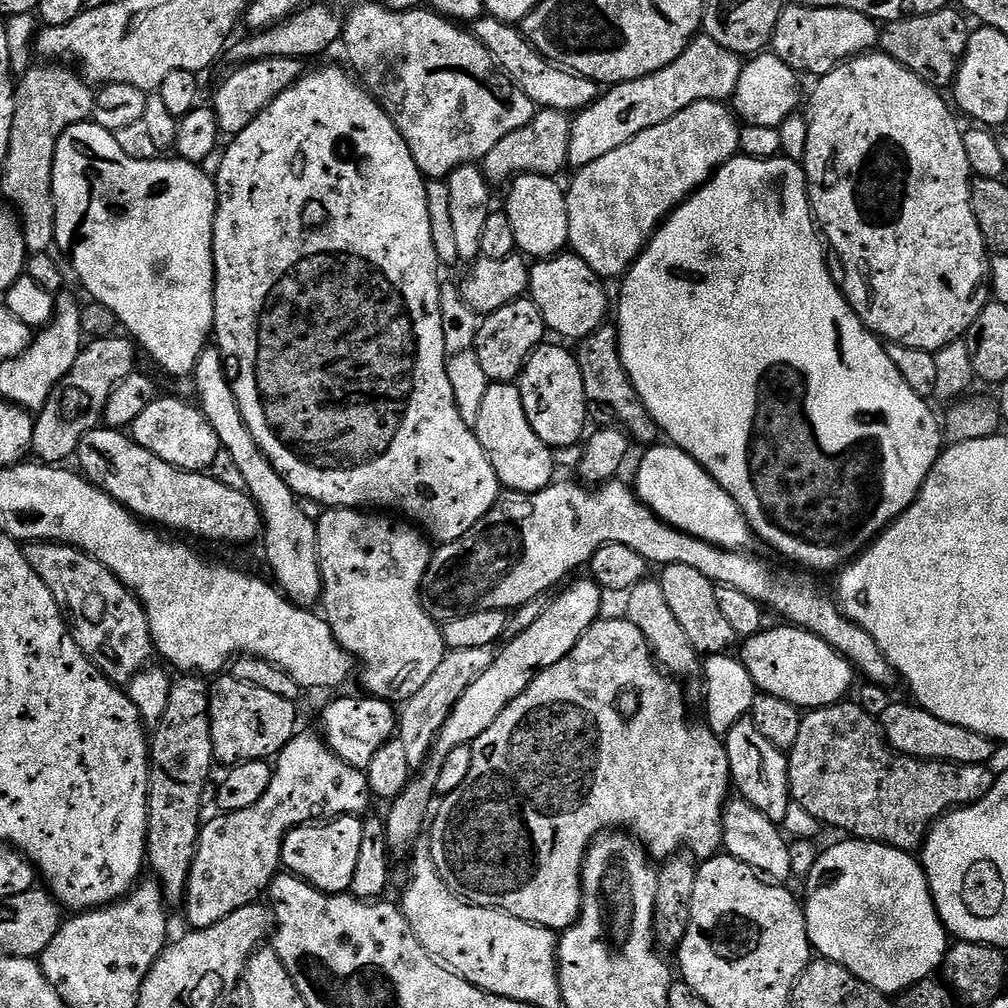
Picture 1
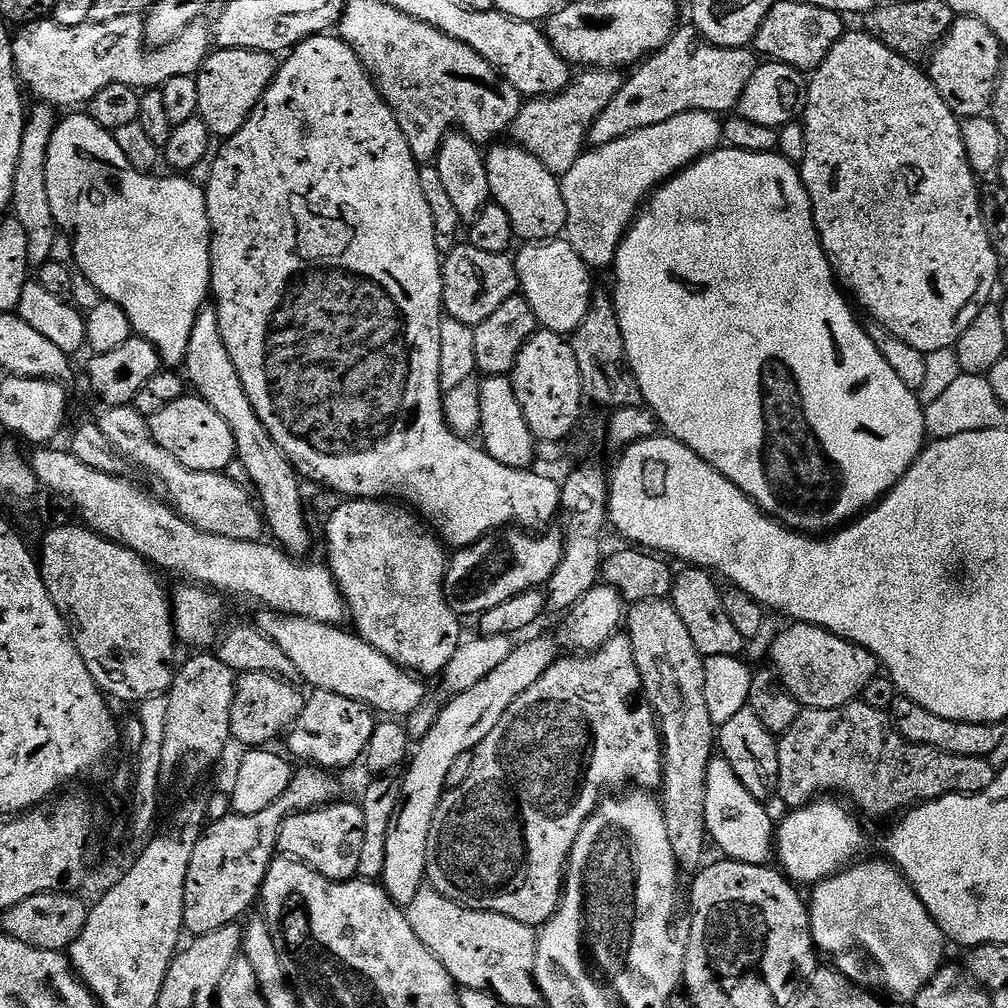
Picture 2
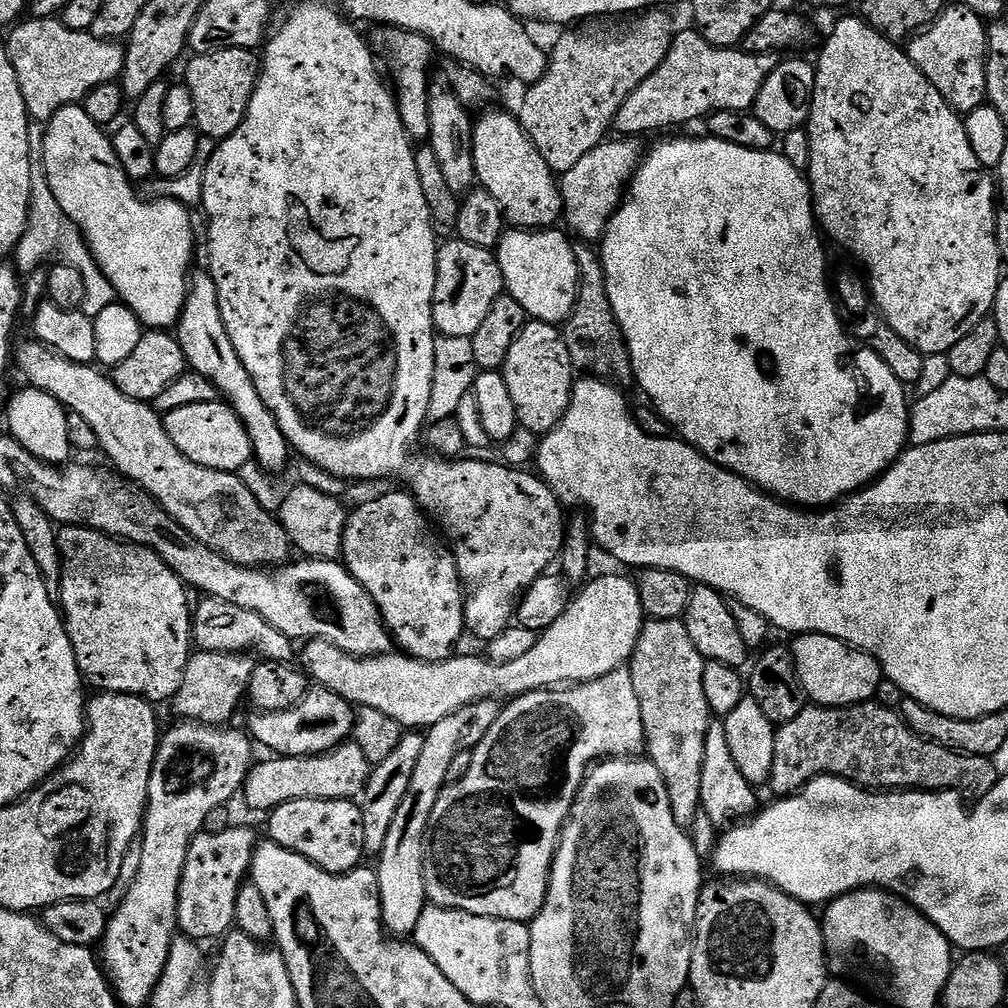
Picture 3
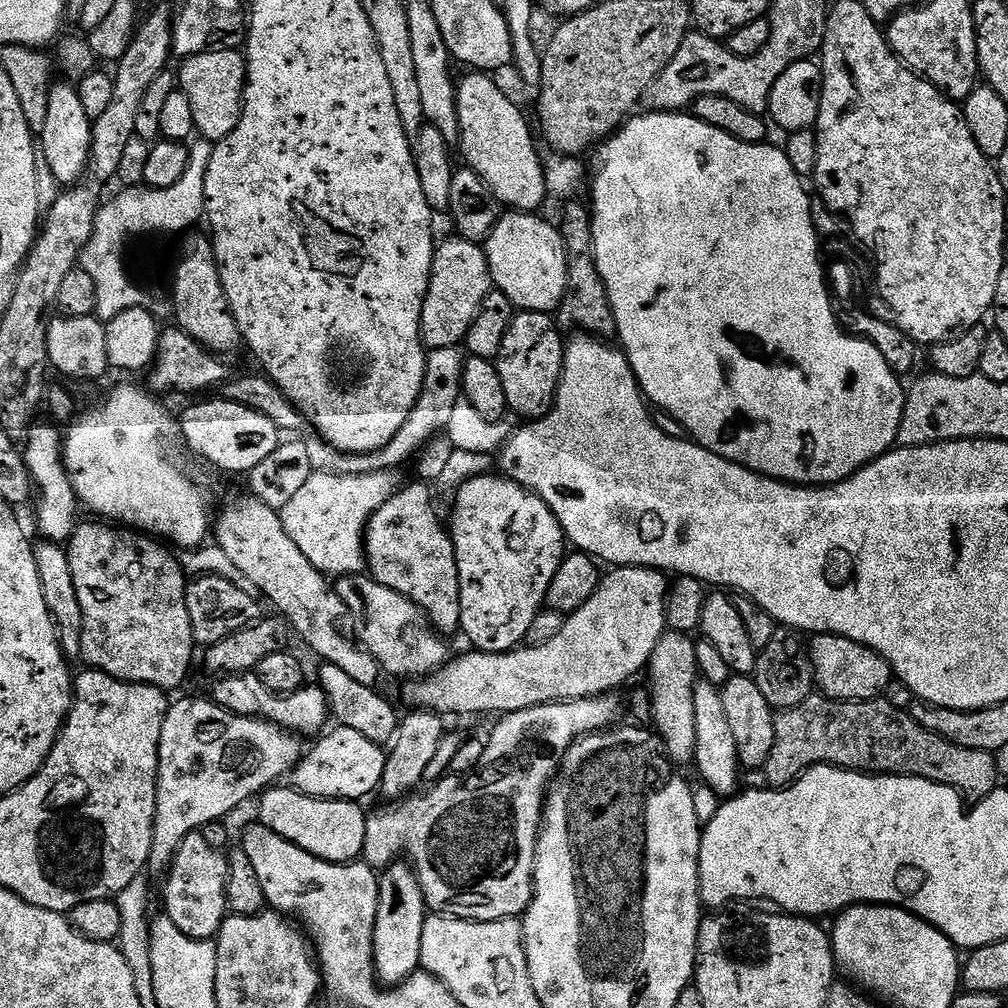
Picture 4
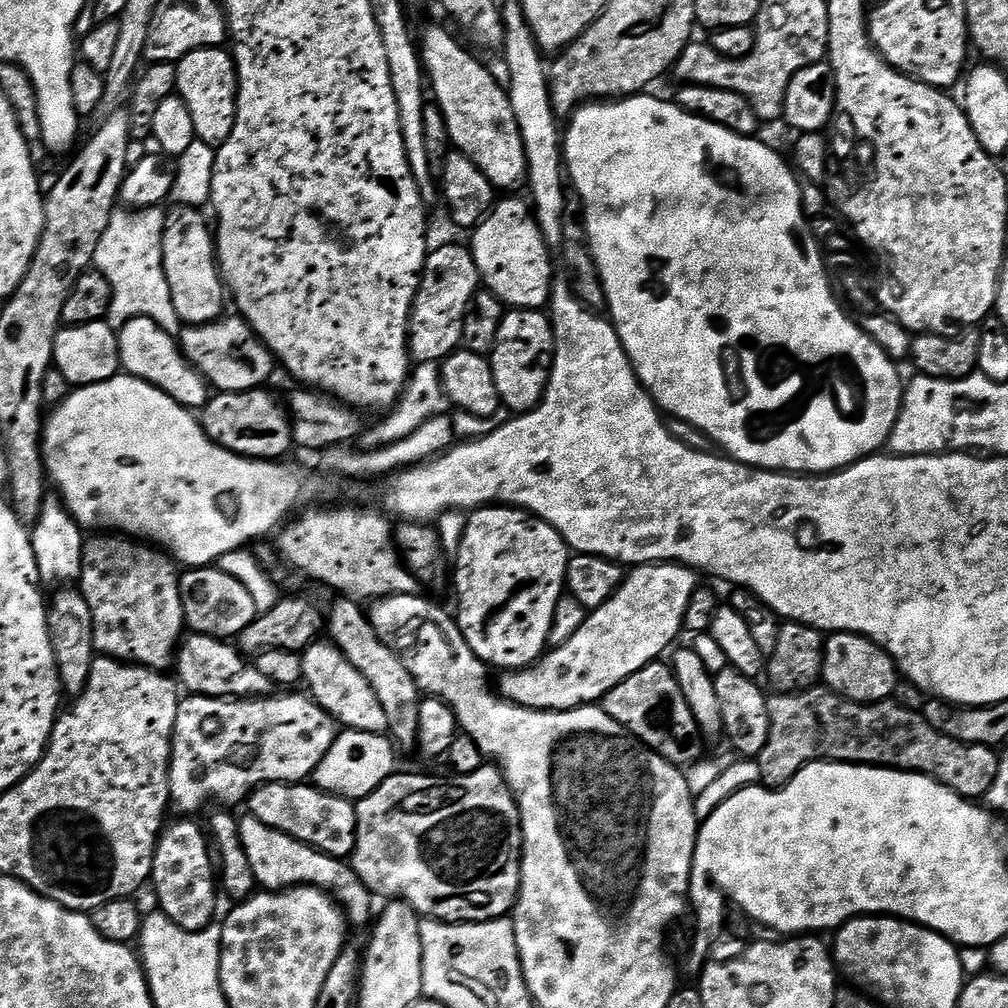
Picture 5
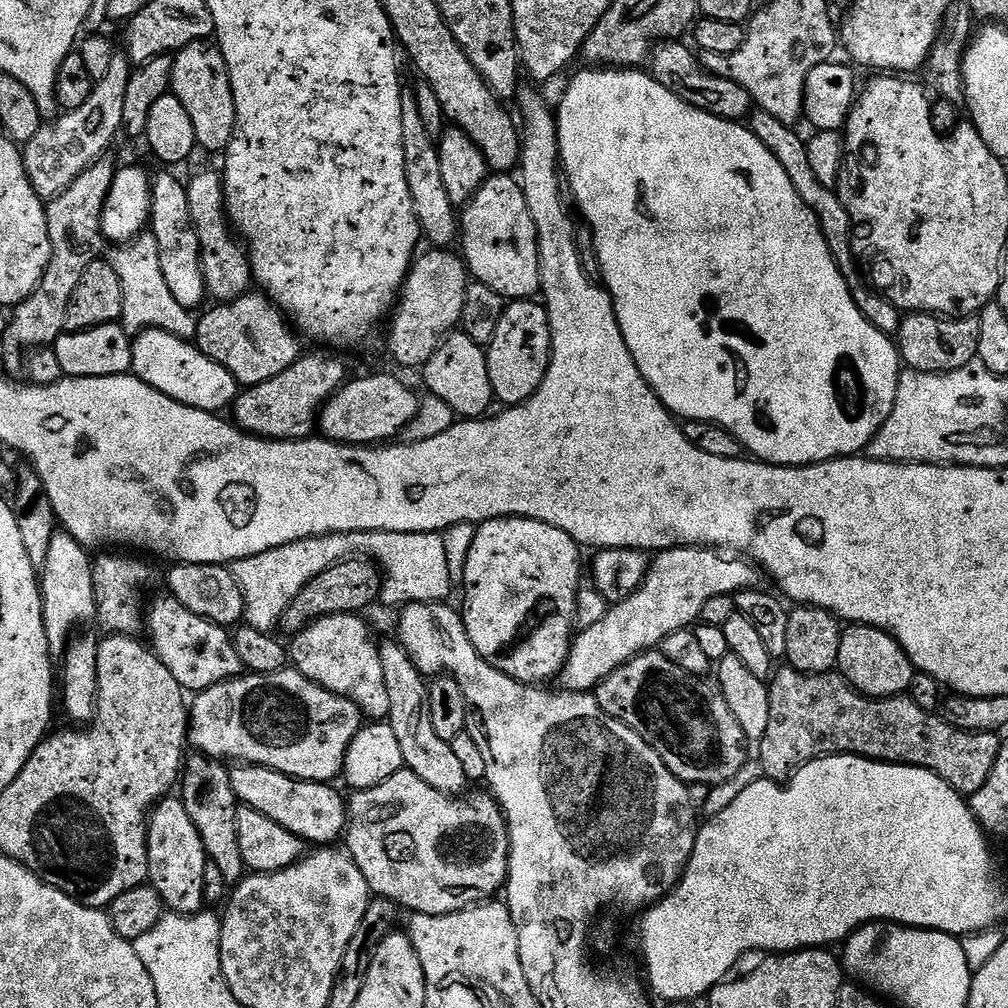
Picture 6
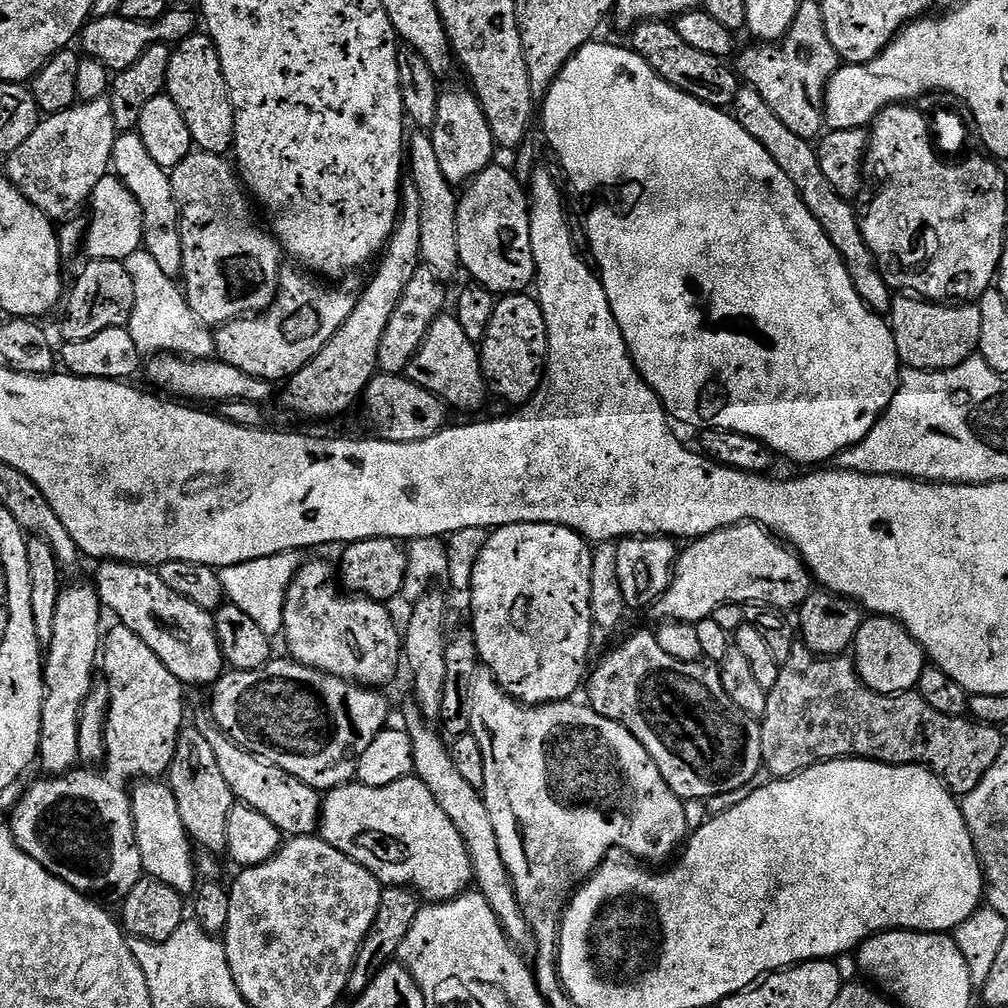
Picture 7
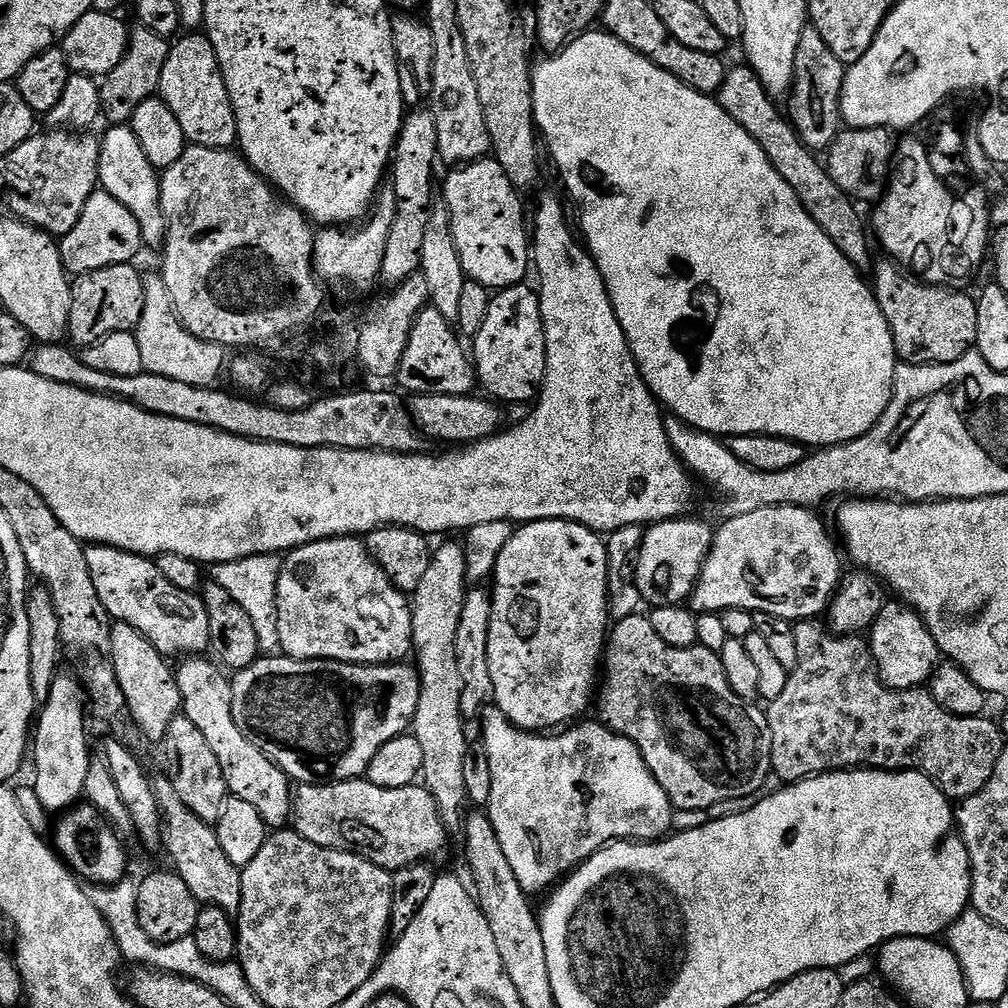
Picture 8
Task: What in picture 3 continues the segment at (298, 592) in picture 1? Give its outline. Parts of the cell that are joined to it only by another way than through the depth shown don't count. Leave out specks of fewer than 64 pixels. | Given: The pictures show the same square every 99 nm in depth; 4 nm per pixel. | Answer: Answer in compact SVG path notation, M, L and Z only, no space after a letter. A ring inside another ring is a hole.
M201 270L191 273L186 302L180 320L176 323L174 335L182 346L182 354L188 359L188 368L202 374L202 378L210 378L210 382L214 382L214 386L234 410L234 414L242 418L246 434L250 434L254 460L274 474L279 468L286 467L288 456L290 457L288 439L286 434L282 434L282 426L278 426L278 418L270 414L270 406L262 402L262 394L258 394L254 378L246 374L246 366L242 366L242 358L238 358L238 350L234 350L234 342L230 342L230 334L226 334L222 310L218 306L218 286L214 286L211 272Z

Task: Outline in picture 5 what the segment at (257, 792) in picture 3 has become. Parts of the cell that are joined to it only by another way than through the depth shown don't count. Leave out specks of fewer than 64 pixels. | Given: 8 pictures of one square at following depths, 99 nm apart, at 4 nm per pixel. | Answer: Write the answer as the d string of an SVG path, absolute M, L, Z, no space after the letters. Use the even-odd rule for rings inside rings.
M341 731L334 746L330 746L322 762L318 762L314 773L315 787L322 792L329 792L332 796L344 796L353 802L369 796L397 771L396 748L388 738L379 732Z

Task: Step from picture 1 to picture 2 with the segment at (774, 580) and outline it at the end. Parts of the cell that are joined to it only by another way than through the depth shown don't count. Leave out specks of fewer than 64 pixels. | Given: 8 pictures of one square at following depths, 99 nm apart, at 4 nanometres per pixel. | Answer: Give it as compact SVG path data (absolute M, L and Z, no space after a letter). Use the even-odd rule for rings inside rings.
M515 526L488 533L483 539L474 542L468 548L459 549L448 561L448 569L444 575L444 596L448 605L461 618L478 618L486 610L494 610L494 606L502 606L510 598L523 592L531 592L547 585L548 579L558 570L558 562L564 553L564 538L559 531L545 531L533 534L531 531Z

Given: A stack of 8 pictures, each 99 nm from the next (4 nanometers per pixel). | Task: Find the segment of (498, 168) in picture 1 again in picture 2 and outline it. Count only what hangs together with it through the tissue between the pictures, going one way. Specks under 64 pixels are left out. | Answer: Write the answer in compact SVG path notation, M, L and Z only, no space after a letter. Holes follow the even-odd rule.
M593 68L584 70L573 79L565 92L557 96L532 98L521 107L518 118L512 124L510 136L520 147L525 148L546 170L558 178L563 178L566 170L578 162L589 143L588 131L592 124L610 106L612 99L622 90L625 77L619 71L610 68ZM585 144L585 145L584 145Z

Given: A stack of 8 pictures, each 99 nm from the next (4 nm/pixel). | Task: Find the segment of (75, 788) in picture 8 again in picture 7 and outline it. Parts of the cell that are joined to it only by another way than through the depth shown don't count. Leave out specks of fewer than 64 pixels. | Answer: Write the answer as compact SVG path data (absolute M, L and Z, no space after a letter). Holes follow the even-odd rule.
M72 584L61 587L58 598L58 610L54 613L54 634L46 646L44 656L44 705L42 706L42 734L40 735L39 767L44 767L48 774L63 774L77 767L78 754L78 722L80 711L90 694L94 677L98 672L98 661L102 656L102 627L100 628L100 612L102 605L95 587L88 584Z

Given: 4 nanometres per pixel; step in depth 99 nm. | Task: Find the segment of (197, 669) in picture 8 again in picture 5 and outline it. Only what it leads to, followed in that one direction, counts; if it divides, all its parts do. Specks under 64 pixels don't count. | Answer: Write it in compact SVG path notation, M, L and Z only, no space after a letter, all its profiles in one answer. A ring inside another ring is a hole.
M308 782L262 784L246 801L251 815L266 826L308 844L327 856L348 858L356 849L356 804L344 796L332 796Z

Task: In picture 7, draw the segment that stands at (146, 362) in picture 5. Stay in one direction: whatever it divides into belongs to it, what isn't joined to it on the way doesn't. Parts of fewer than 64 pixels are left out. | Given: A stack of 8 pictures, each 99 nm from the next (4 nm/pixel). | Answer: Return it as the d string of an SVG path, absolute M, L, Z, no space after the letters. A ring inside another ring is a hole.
M161 353L149 359L146 372L153 384L164 388L169 395L190 402L214 402L214 404L228 403L230 401L250 401L264 404L270 399L275 385L271 381L250 378L242 370L229 364L222 363L219 359L190 361L175 353Z

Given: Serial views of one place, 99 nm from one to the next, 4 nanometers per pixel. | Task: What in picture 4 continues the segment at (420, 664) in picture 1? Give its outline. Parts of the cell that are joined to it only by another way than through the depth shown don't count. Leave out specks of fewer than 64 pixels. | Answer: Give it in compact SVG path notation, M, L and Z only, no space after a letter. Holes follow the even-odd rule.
M424 482L401 487L380 509L368 519L368 530L364 534L366 568L371 577L384 587L407 596L421 608L431 620L431 625L441 637L449 638L461 631L460 626L460 579L456 551L452 545L449 529L440 521L432 505L432 488Z

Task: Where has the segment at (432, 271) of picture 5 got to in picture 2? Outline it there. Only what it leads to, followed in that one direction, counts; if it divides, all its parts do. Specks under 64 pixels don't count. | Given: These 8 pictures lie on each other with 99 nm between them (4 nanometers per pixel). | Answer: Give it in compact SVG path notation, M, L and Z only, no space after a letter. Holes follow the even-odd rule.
M467 242L457 243L442 260L444 274L444 312L458 322L471 326L486 322L506 298L520 292L516 262L508 254L486 254Z

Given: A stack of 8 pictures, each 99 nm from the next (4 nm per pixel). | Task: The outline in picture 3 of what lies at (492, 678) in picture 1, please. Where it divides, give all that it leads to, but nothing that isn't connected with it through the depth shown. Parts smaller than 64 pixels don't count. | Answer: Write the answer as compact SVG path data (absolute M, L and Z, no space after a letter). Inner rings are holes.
M495 699L475 700L424 732L422 755L410 777L410 790L402 797L398 814L394 814L394 822L390 825L390 834L386 834L386 842L378 853L380 864L376 877L380 887L380 918L393 937L411 937L426 907L424 845L428 839L430 814L434 814L434 802L438 802L440 791L448 784L450 762L454 762L457 754L471 752L480 745L490 726L494 726L500 710L501 705Z

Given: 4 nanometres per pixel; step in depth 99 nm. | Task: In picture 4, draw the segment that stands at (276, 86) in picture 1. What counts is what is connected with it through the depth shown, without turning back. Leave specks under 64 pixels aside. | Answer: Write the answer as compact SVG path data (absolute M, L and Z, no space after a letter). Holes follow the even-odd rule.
M218 48L189 56L181 64L184 65L178 68L178 88L186 94L186 98L190 98L196 132L213 142L226 139L244 113L244 85L248 83L245 53L235 48Z

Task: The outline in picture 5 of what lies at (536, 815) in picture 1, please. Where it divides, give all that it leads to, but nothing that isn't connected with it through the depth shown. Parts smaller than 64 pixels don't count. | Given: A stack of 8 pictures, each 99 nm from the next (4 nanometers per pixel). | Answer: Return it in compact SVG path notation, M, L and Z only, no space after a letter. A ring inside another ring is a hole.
M481 766L478 770L474 770L465 776L457 776L455 774L449 775L449 780L443 780L442 777L436 776L400 776L401 774L394 774L386 782L382 782L382 786L378 786L366 798L362 798L356 804L356 849L353 850L350 863L356 869L358 878L373 892L377 897L388 896L389 901L403 900L405 904L417 912L421 917L429 920L438 920L446 924L477 924L483 920L498 920L507 917L509 913L515 909L516 899L520 897L520 858L524 855L524 835L520 829L520 808L516 804L516 797L512 795L512 790L509 788L508 783L504 780L504 774L496 766Z

